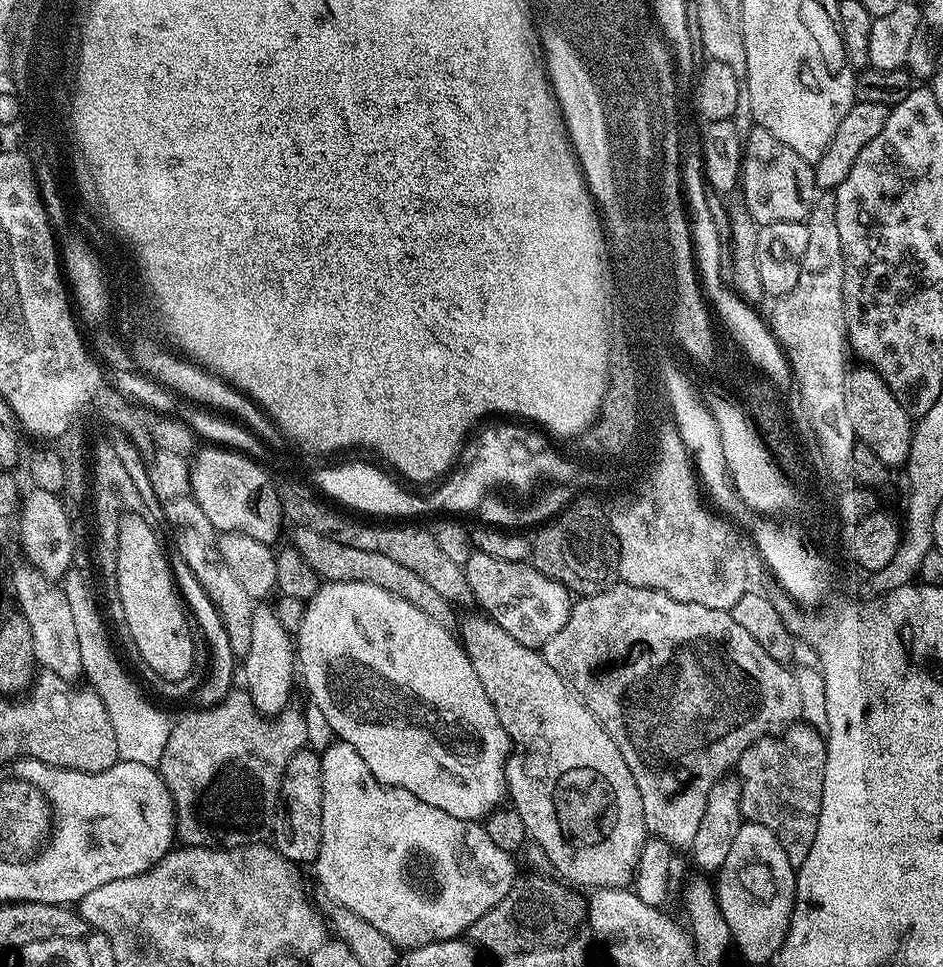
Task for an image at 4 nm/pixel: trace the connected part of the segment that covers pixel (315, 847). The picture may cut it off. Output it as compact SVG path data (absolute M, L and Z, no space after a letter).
M301 750L294 753L280 780L280 800L282 801L282 816L288 819L288 832L292 836L277 835L274 847L287 860L297 866L315 865L320 857L322 842L322 770L320 757L315 751Z

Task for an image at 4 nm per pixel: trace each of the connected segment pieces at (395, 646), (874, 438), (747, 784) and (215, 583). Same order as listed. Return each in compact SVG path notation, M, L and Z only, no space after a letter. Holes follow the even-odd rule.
M324 582L316 589L313 596L308 597L304 612L301 615L300 628L294 633L295 663L298 665L298 676L304 679L304 688L308 691L308 700L326 714L326 722L330 722L333 733L339 739L354 746L356 753L370 766L370 774L381 784L390 788L410 790L414 798L422 798L422 802L430 806L438 806L438 810L446 810L459 820L483 821L492 809L505 803L508 783L504 777L508 753L512 751L512 741L508 739L502 722L498 722L498 714L482 686L478 682L478 674L474 674L474 666L466 654L463 644L455 635L448 633L445 625L434 622L418 606L390 594L390 590L381 590L378 586L370 586L370 582Z
M856 367L849 371L846 378L846 397L850 422L854 425L857 437L866 446L870 446L870 450L874 450L874 454L878 454L884 464L907 465L914 427L913 417L900 405L898 398L894 398L894 394L888 389L888 383L874 369Z
M797 722L779 734L756 740L738 761L740 809L745 821L766 826L782 842L782 850L786 850L786 858L794 866L806 862L810 846L814 846L814 834L818 834L828 749L821 729L819 732L804 723Z
M185 528L181 531L176 540L178 550L186 560L186 565L194 572L194 577L201 583L206 594L209 595L210 602L217 608L217 614L220 615L222 625L226 628L227 637L230 640L230 648L236 658L243 658L250 650L250 637L253 628L253 617L257 605L246 594L246 589L234 578L234 570L225 566L223 560L214 558L203 535L194 529ZM208 548L209 552L208 553Z

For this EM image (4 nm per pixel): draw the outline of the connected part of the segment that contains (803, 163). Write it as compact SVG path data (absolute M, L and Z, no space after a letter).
M756 126L752 133L747 133L744 146L744 166L742 169L742 192L748 202L746 211L751 214L757 225L763 226L774 222L794 222L795 220L807 221L812 204L816 201L818 189L816 187L816 170L807 160L798 158L786 142L778 142L774 134L766 129Z

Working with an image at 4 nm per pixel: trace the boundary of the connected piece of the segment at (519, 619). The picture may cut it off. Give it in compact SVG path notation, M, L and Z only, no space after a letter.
M474 550L462 567L471 599L480 603L479 611L502 626L510 638L522 642L522 646L539 649L566 626L572 613L573 593L539 572L531 562L506 562Z

